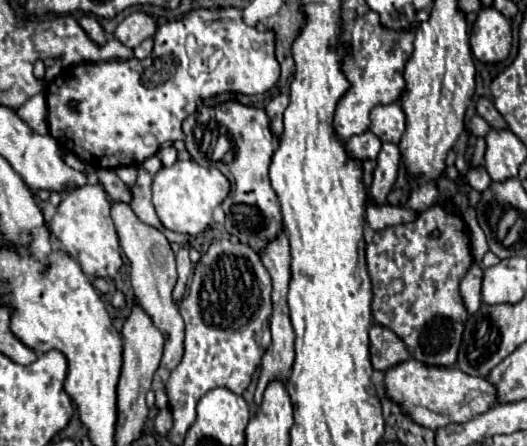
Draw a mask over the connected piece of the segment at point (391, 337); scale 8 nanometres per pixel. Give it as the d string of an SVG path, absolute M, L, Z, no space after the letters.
M374 324L370 328L370 358L374 370L388 370L394 364L408 360L408 352L402 340L396 340L396 334L388 328Z

